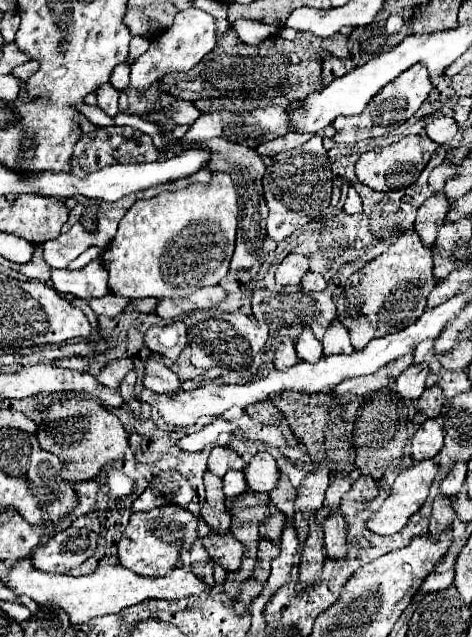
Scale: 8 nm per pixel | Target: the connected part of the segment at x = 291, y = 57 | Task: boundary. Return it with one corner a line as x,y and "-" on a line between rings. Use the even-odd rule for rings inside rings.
224,33
214,51
194,67
194,71
186,75
166,75
160,79
160,89
184,99
184,83
200,81
200,97
250,97
250,99
270,99
270,97
288,97
290,101
300,101
312,91
320,89
320,53
332,51
336,57
346,59
348,47
346,37
334,33
332,37
320,39
312,33
298,33
294,41
286,41
282,37
270,37
260,45
246,45
238,39
236,33

